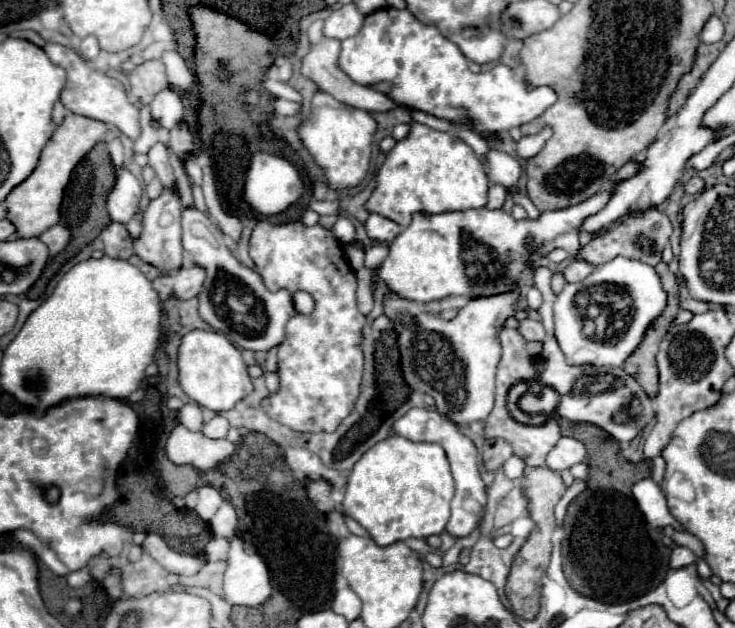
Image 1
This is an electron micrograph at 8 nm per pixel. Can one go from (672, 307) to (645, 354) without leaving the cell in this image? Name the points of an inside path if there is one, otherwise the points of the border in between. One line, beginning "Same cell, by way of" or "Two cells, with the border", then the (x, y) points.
Same cell, by way of (653, 338)

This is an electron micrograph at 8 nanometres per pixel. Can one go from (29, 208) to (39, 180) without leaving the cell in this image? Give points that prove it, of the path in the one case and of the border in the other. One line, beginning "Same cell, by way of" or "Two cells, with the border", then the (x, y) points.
Same cell, by way of (51, 196)

